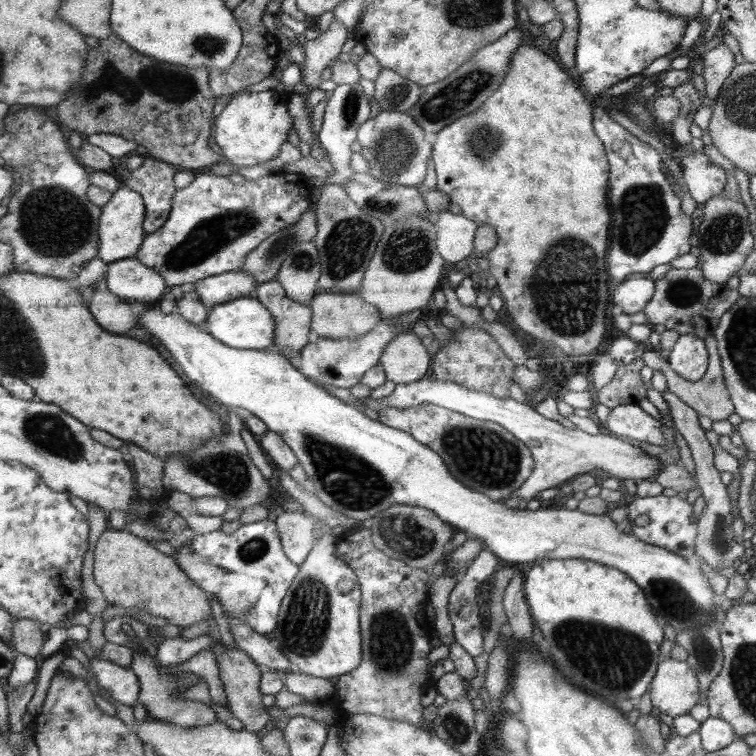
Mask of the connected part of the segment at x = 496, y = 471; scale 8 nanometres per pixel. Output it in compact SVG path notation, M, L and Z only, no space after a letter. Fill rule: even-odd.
M422 403L420 406L404 409L386 405L386 407L382 407L378 411L378 418L384 425L396 428L396 430L403 430L420 441L420 443L435 450L460 481L471 489L487 494L492 500L504 501L508 499L532 473L534 458L532 458L528 446L524 442L520 442L514 434L510 434L504 426L500 426L496 422L476 420L476 418L464 416L464 414L445 409L443 406L433 405L432 403Z

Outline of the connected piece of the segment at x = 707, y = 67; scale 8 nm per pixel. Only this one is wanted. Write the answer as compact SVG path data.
M720 43L704 54L704 62L699 72L706 83L706 97L715 101L716 94L736 66L735 55L724 43Z

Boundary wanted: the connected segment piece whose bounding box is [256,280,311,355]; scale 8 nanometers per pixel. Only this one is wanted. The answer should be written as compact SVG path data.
M266 281L257 285L258 299L276 321L274 346L287 347L294 355L300 354L308 344L311 330L311 308L288 298L282 285L276 281Z

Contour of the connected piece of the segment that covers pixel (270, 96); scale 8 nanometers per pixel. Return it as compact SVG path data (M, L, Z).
M274 90L235 95L213 123L214 140L220 146L220 154L234 167L254 166L276 158L293 127L286 103L286 96Z

